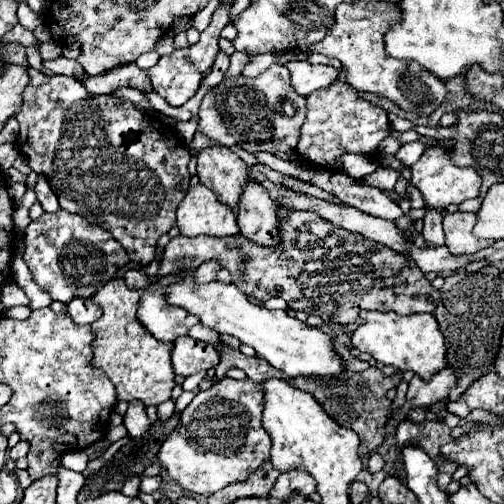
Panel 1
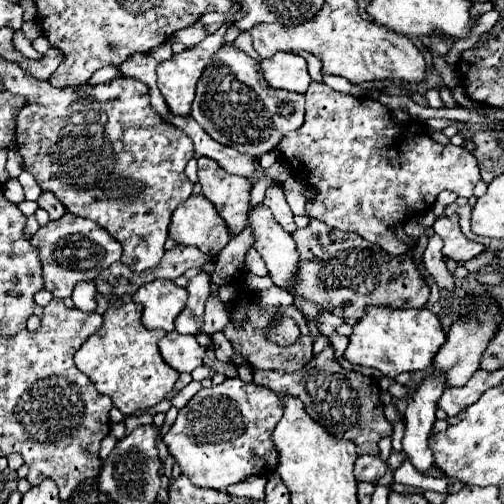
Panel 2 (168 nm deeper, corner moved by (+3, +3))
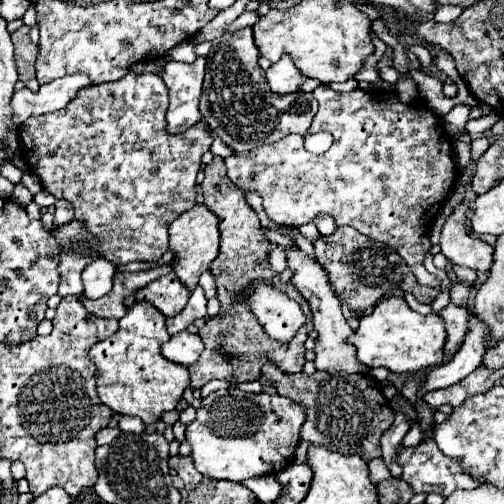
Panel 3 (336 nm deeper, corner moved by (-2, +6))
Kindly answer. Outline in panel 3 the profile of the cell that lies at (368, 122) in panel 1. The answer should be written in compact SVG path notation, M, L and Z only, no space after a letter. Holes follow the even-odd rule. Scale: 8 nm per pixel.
M321 84L313 90L313 96L319 100L319 110L313 118L313 124L309 126L309 132L331 132L331 148L325 154L311 154L303 148L301 134L289 134L275 144L225 158L229 180L243 190L257 190L263 198L267 216L275 224L299 228L311 222L317 214L331 214L337 226L353 226L361 234L395 248L395 252L415 274L417 282L423 282L425 286L437 286L439 278L429 274L423 266L425 252L431 248L427 230L441 204L445 204L449 198L449 192L453 190L459 176L453 160L453 148L443 130L441 118L431 110L419 110L415 106L401 104L395 92L369 92L361 88L353 92L333 92Z

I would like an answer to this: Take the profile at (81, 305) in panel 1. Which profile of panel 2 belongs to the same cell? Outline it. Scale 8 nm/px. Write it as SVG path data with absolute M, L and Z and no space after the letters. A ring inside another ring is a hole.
M80 281L74 287L72 301L76 303L76 309L92 313L96 309L96 287L94 287L94 281Z

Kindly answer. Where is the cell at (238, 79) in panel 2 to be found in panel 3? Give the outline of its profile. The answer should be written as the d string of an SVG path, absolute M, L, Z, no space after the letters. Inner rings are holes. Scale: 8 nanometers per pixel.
M241 28L213 40L213 50L207 56L201 112L209 128L235 152L251 152L293 132L305 134L317 112L317 100L313 94L273 94L257 58L259 50L253 42L251 28Z

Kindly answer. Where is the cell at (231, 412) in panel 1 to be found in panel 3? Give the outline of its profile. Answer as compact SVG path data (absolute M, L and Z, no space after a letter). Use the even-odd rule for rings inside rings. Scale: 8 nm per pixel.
M229 388L227 394L221 394L221 392L211 392L207 398L201 398L201 406L197 408L197 418L187 424L187 430L185 430L185 442L191 446L191 458L193 458L193 464L197 468L197 472L201 472L203 476L207 478L215 478L215 480L231 480L231 482L243 482L247 478L257 478L257 476L263 476L263 474L277 474L281 472L285 466L289 466L289 462L293 462L295 458L295 448L299 444L299 430L305 422L305 412L301 410L299 404L295 404L293 400L285 398L285 396L279 396L279 394L265 394L265 392L259 392L259 394L251 394L251 392L243 392L243 390L237 390L237 388Z

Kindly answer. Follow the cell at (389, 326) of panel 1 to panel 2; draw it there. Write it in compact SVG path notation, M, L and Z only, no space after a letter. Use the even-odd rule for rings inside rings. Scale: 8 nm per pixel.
M368 307L366 315L354 325L344 359L374 367L386 377L396 377L400 373L428 371L432 369L432 357L438 353L440 345L446 341L446 333L440 319L428 309L388 309L388 307Z

